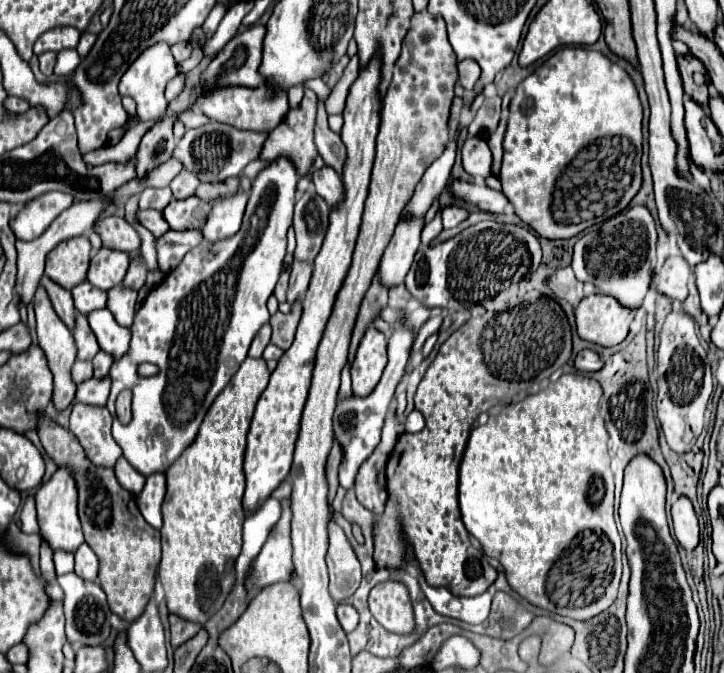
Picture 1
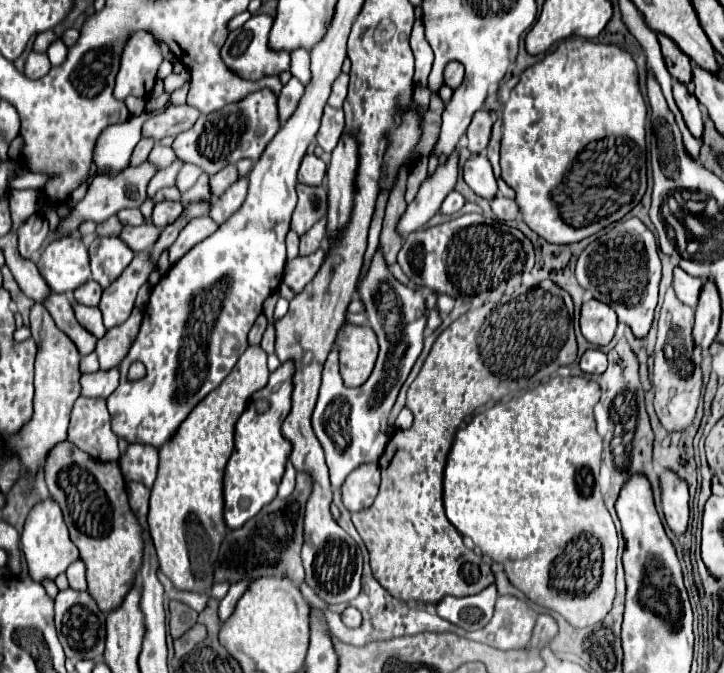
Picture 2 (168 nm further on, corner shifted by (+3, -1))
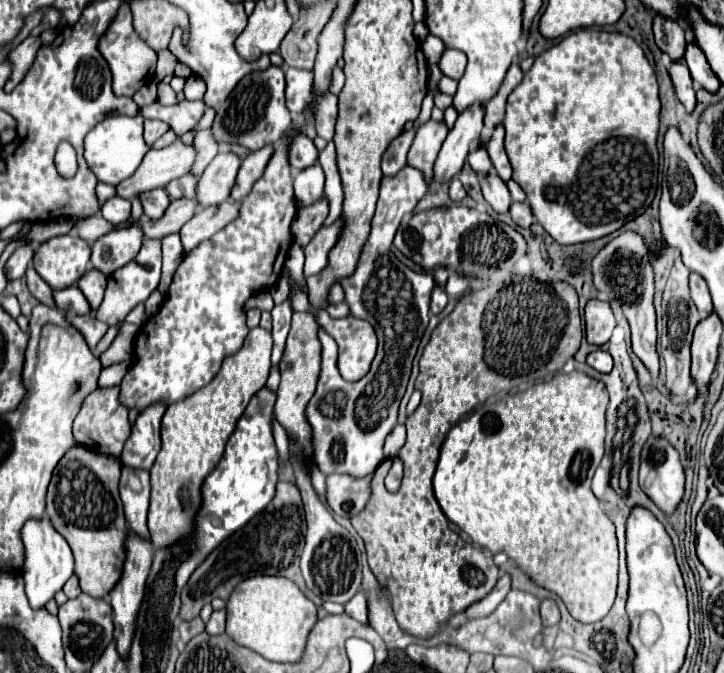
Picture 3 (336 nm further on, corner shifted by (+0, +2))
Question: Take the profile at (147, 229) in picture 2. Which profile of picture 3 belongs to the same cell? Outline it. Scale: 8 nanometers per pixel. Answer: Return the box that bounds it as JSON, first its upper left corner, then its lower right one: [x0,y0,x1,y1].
[141,199,197,239]

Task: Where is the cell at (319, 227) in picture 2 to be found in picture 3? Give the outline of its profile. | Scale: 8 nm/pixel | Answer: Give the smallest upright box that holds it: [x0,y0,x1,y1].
[293,199,329,247]

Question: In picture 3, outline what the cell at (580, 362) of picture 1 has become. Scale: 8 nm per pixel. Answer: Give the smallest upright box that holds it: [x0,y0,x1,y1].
[587,349,613,373]

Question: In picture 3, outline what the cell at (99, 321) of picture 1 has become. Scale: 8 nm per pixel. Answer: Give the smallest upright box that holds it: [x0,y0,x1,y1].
[55,287,91,315]

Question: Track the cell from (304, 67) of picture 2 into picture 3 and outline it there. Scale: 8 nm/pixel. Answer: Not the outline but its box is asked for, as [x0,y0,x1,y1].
[279,1,335,71]

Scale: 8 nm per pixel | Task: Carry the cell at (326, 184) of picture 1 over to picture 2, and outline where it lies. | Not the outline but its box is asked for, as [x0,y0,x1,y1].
[298,154,326,186]

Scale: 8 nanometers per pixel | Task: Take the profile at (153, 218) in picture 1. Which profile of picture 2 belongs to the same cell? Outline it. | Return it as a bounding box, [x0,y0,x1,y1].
[116,208,144,226]

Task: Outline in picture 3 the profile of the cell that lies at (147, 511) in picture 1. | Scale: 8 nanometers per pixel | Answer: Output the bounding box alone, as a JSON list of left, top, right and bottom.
[121,407,165,471]

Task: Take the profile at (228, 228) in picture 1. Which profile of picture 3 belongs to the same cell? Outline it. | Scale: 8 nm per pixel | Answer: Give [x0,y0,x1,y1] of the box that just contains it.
[231,147,273,201]

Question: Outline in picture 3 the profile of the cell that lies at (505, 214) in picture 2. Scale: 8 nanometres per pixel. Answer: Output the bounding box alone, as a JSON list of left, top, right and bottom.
[509,203,533,227]

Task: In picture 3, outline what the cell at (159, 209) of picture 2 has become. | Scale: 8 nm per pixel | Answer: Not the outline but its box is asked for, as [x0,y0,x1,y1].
[139,189,171,219]

